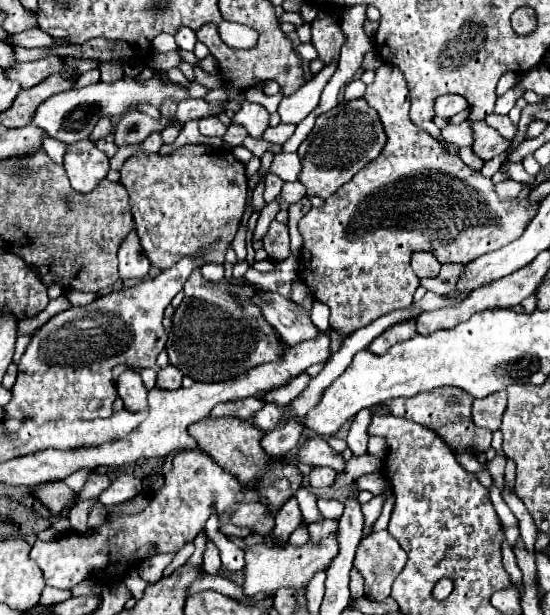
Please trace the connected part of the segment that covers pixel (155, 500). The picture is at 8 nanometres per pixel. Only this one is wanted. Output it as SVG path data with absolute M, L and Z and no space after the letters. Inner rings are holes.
M183 451L175 455L173 471L165 473L165 487L151 495L145 511L129 517L109 517L103 525L93 529L89 539L81 533L65 533L61 539L47 543L37 539L31 549L31 559L41 567L45 583L51 587L71 589L87 577L115 581L133 563L139 563L151 547L157 547L157 553L175 553L187 541L193 541L205 527L211 503L215 503L217 513L221 515L233 503L243 499L243 489L245 485L225 473L209 457L195 451Z

